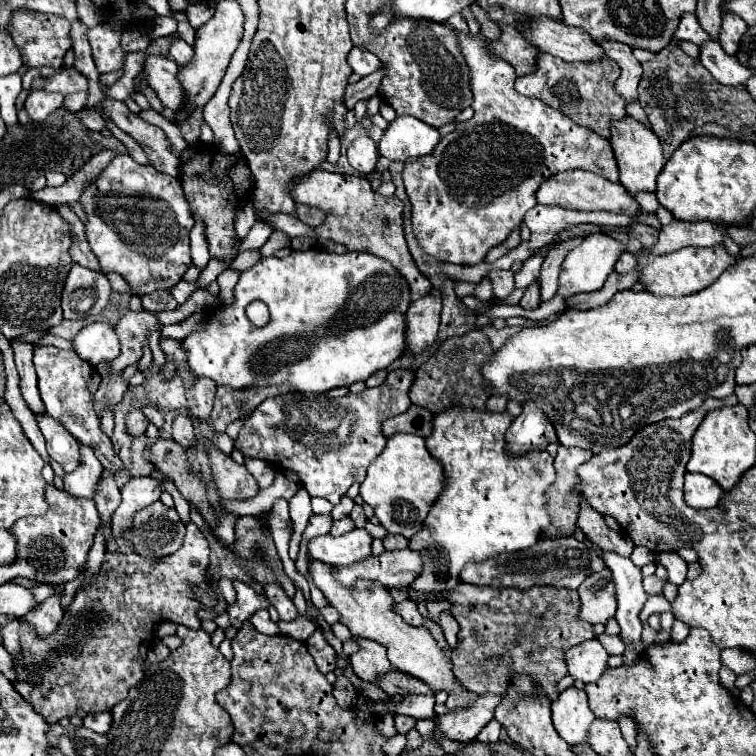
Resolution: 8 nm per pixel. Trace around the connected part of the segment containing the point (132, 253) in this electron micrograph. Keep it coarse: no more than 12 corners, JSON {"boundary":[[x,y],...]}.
{"boundary":[[117,155],[85,187],[87,241],[133,295],[191,265],[177,177]]}

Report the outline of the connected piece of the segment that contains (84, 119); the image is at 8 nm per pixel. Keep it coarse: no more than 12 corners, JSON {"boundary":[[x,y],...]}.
{"boundary":[[77,111],[77,117],[87,129],[105,129],[103,117],[89,113]]}

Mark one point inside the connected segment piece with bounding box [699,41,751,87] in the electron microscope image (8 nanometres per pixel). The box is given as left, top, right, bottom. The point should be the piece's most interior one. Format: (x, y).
(727, 70)

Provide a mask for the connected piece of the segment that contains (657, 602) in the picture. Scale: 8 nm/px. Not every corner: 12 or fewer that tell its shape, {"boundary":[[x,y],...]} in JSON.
{"boundary":[[651,595],[639,617],[647,623],[651,613],[669,609],[663,595]]}

